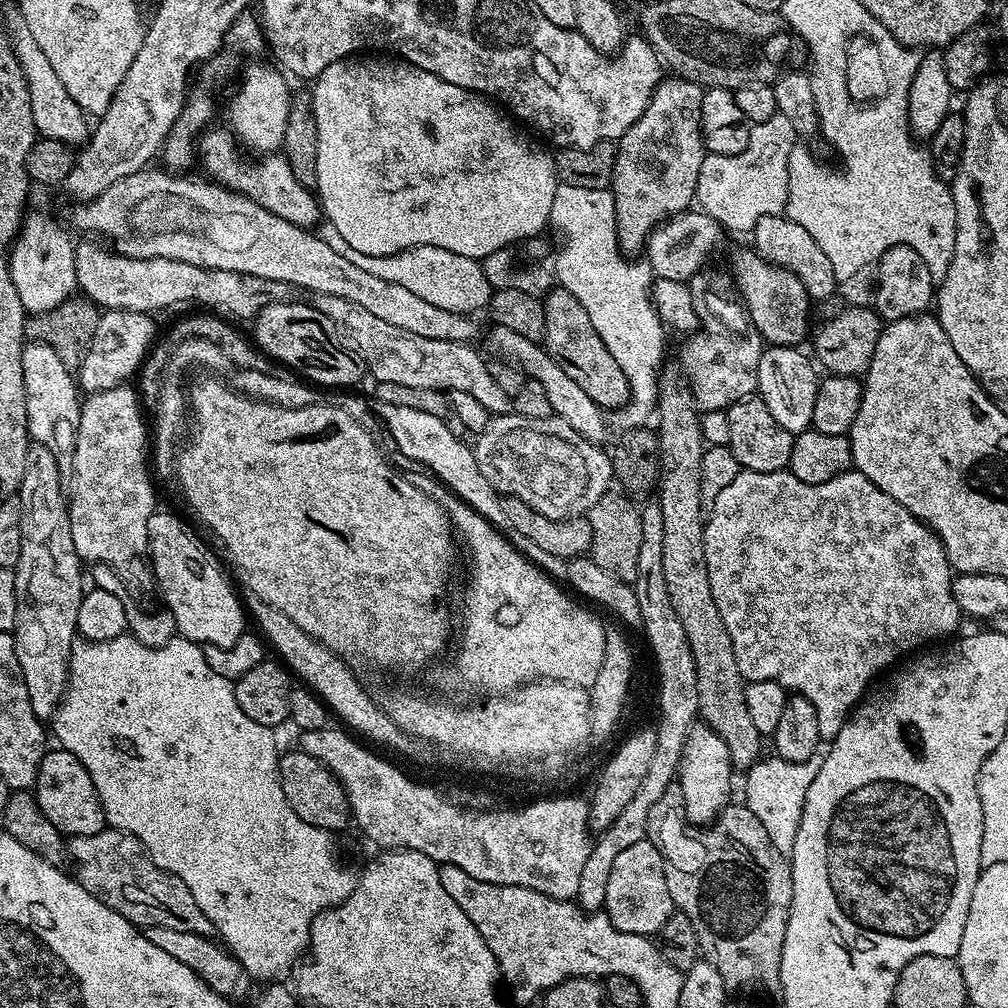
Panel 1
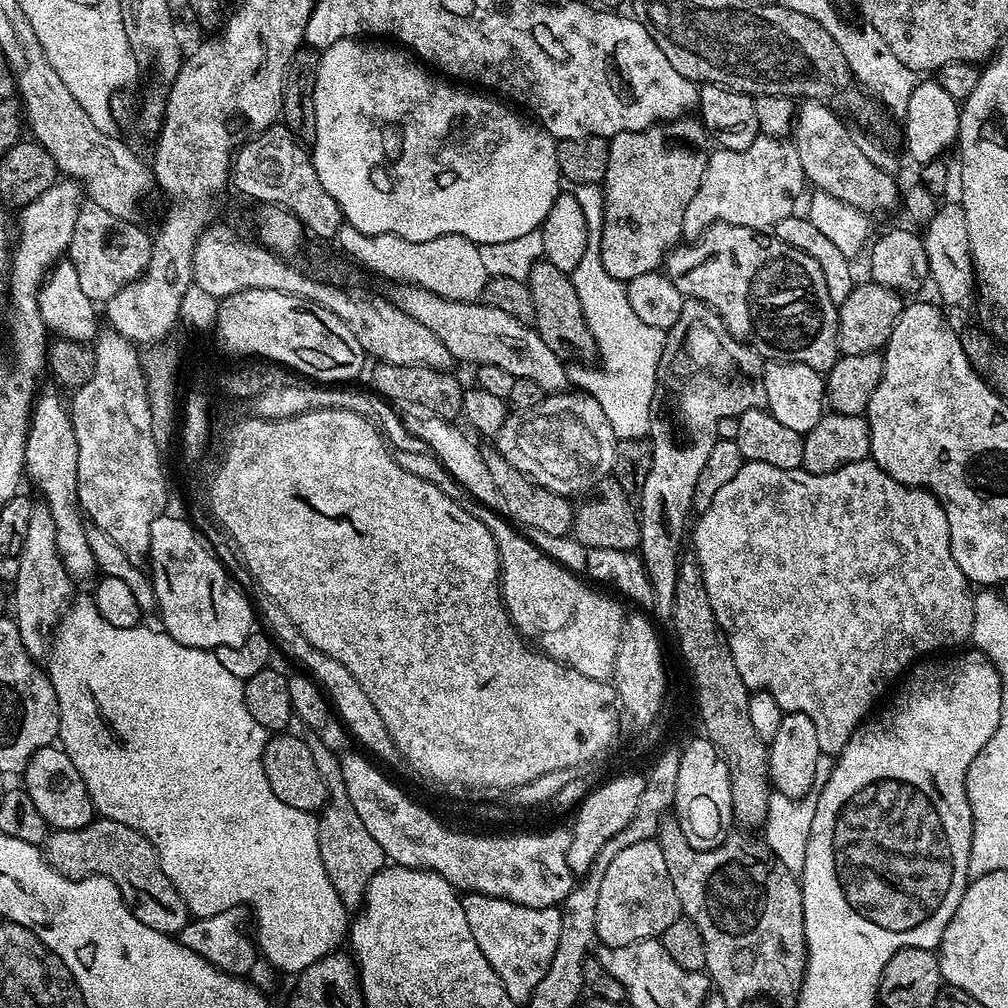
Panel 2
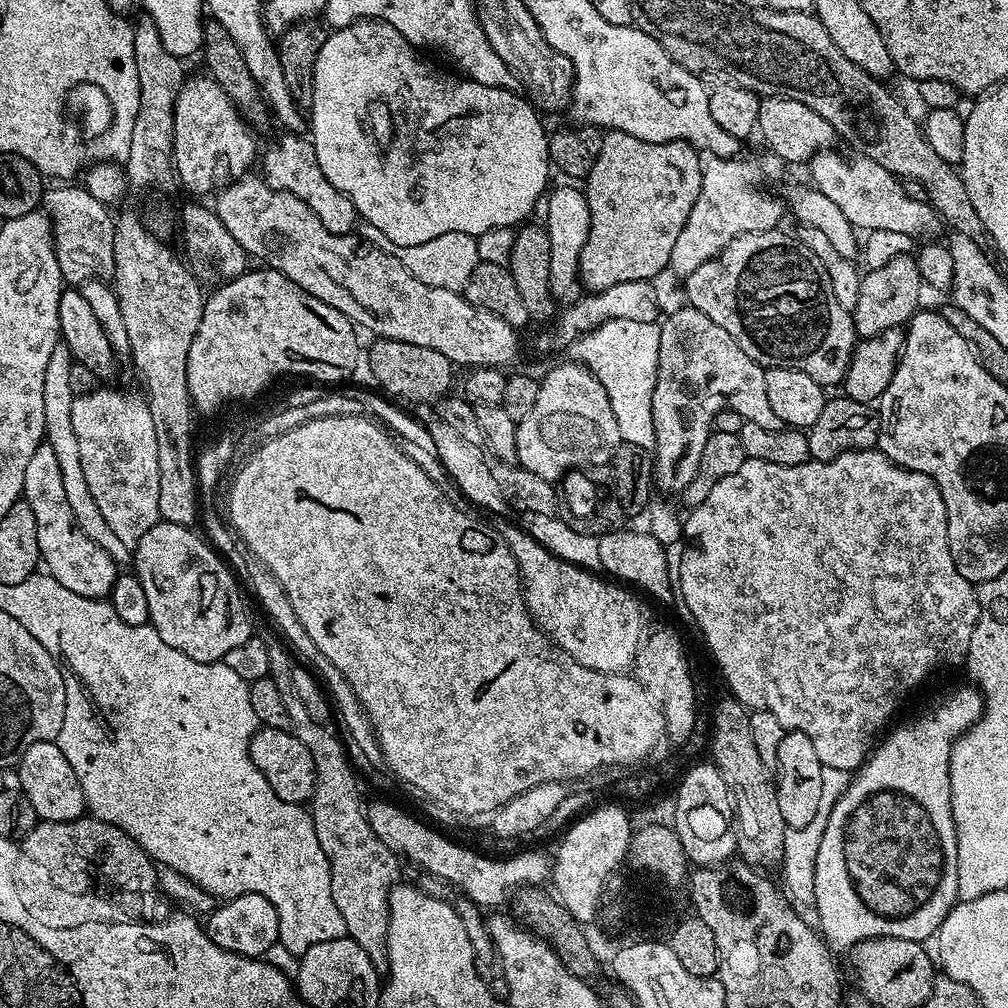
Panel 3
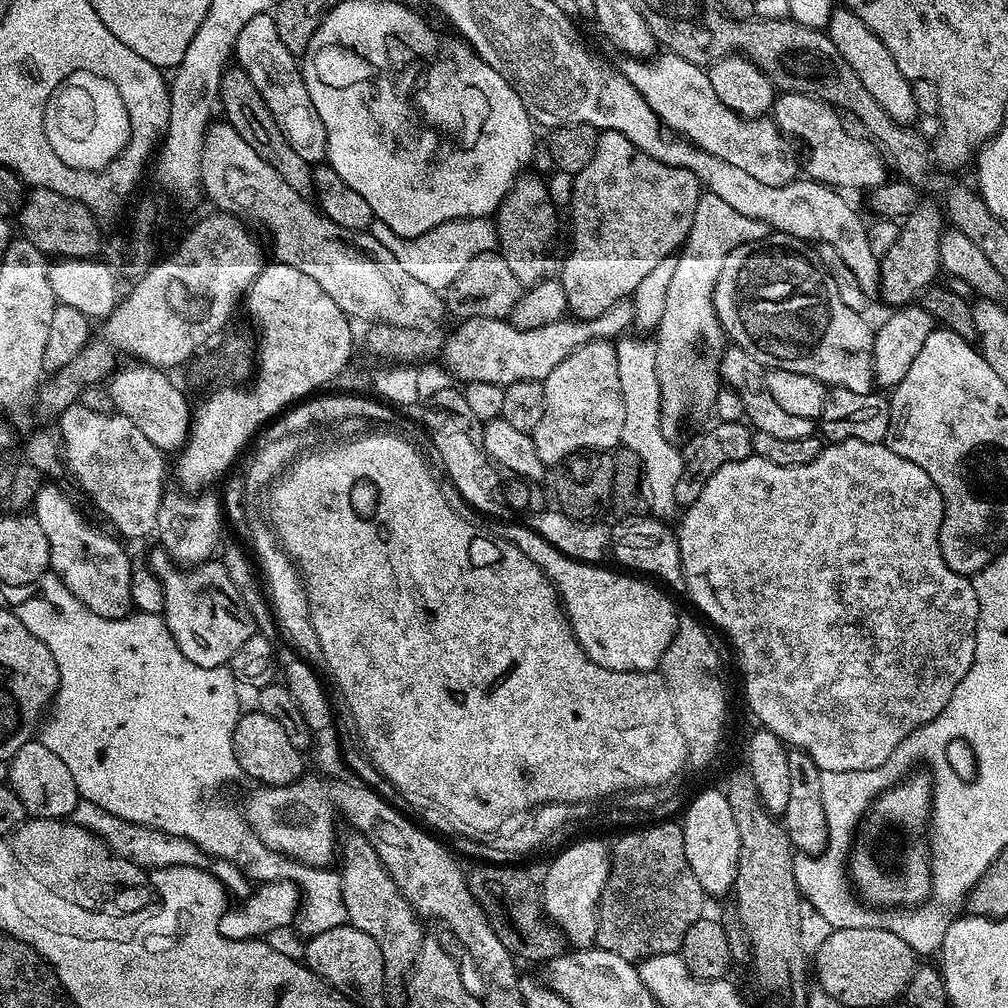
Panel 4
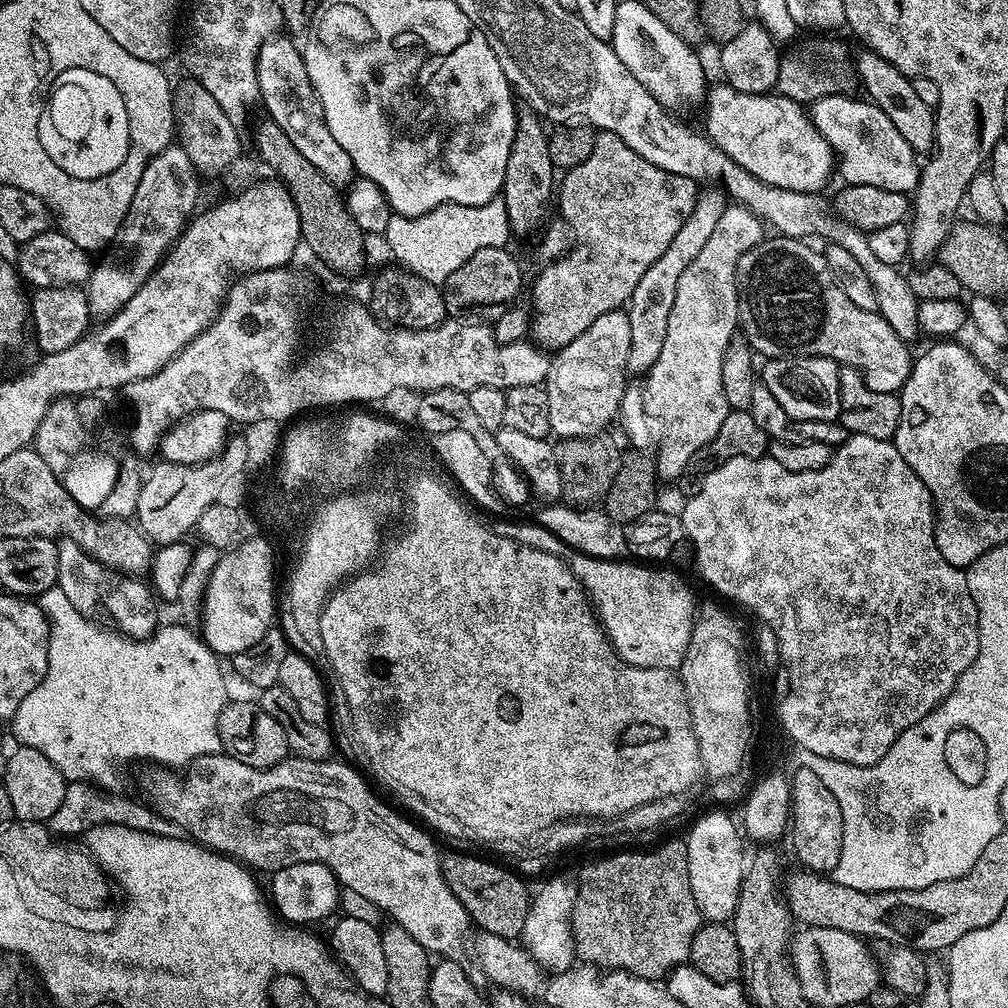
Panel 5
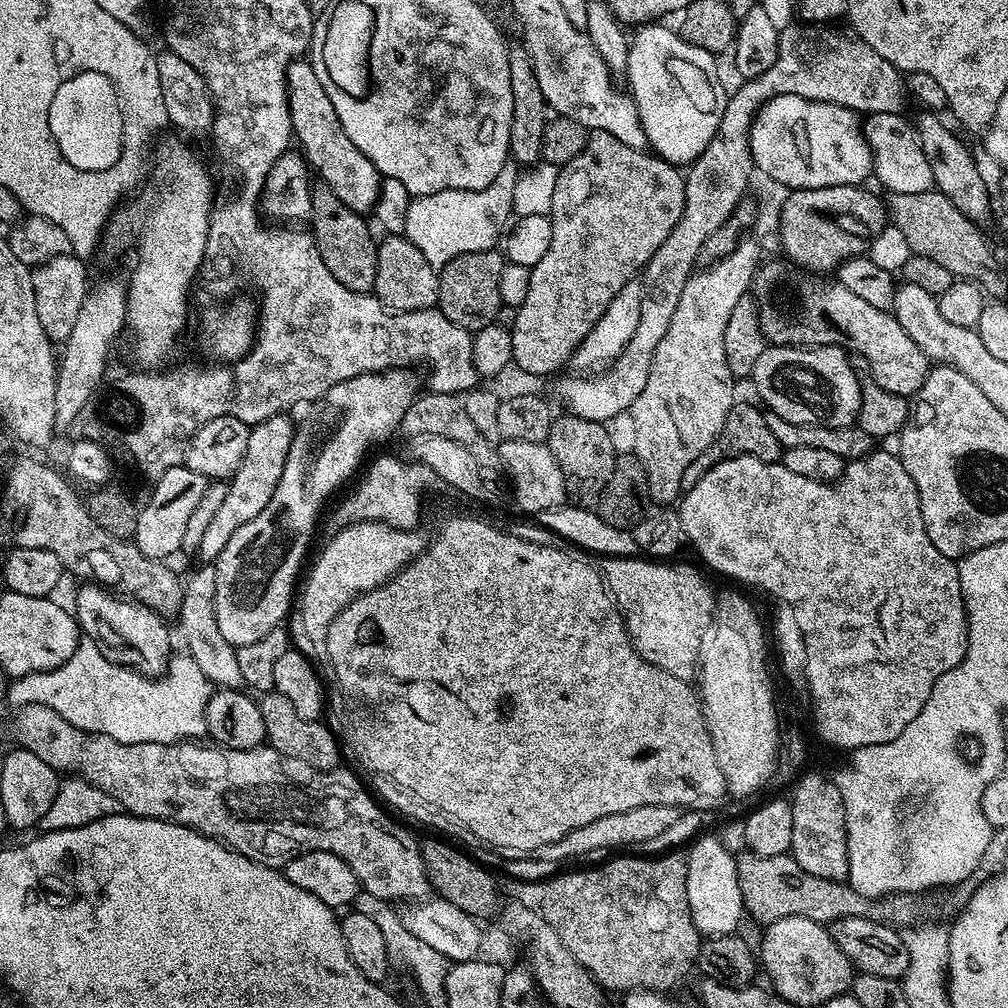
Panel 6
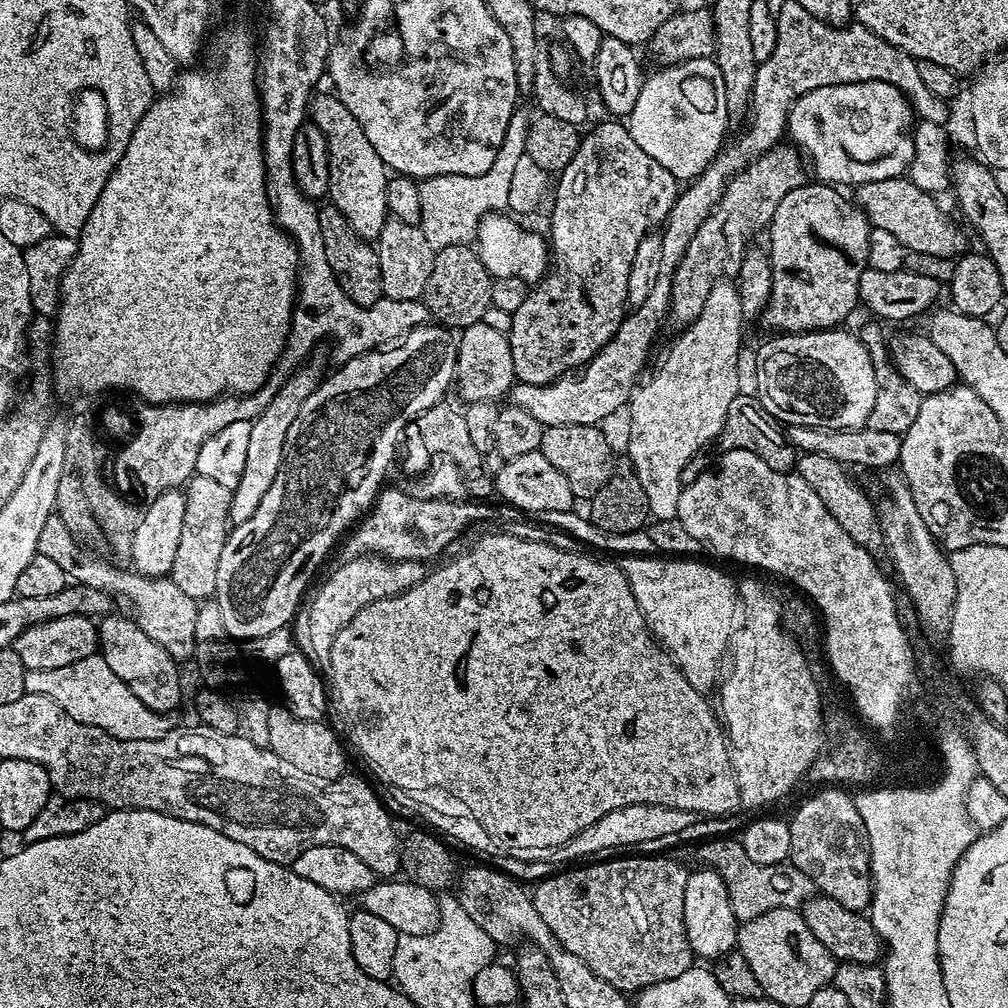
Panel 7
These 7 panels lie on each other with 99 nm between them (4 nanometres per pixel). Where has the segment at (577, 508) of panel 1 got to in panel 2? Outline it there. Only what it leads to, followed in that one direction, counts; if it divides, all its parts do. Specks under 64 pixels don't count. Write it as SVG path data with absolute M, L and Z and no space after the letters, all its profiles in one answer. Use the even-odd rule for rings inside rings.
M565 390L545 395L538 406L528 411L526 418L509 418L494 437L494 448L537 489L550 490L555 496L576 498L579 492L594 487L603 476L611 473L616 441L612 422L606 418L606 414L602 414L598 402L594 402L594 398L583 390Z

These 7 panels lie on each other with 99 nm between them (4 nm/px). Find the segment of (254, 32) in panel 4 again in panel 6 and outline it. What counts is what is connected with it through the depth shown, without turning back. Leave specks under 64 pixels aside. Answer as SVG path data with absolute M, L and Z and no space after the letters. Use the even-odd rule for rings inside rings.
M297 58L288 65L286 74L288 83L288 105L290 106L290 122L292 135L299 151L308 161L311 171L321 176L322 184L333 191L350 208L361 214L373 211L379 198L382 177L380 171L350 142L346 130L342 130L342 122L338 122L338 114L334 110L334 102L330 102L330 94L318 82L318 74L314 74L311 63L307 59Z

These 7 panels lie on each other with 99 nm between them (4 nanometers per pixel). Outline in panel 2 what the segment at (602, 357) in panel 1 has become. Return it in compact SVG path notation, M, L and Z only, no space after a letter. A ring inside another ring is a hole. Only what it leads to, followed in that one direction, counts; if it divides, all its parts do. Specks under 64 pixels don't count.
M541 258L529 271L526 283L530 290L530 302L534 306L532 324L542 338L542 342L546 342L546 346L550 346L550 350L554 350L554 354L558 354L558 358L562 361L595 361L598 356L596 343L589 333L586 320L580 310L571 275L565 274Z

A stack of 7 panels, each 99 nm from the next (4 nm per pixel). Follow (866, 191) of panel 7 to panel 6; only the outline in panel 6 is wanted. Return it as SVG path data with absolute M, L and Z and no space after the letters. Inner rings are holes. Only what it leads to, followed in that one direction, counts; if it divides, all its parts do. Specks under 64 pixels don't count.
M939 190L916 194L891 193L887 197L886 207L891 227L902 230L912 255L934 258L934 262L939 262L944 269L950 270L954 278L975 280L988 290L999 282L1000 260L996 257L995 246L988 241L987 234L983 232L985 229L970 218L966 218L966 214L962 214L962 210L958 210L958 206L954 206L954 202L950 202L950 198L946 198Z

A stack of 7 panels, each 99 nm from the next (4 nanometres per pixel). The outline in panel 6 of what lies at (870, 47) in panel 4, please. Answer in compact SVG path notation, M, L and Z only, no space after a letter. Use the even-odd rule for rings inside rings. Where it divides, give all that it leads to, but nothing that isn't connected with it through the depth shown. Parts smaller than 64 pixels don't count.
M924 110L919 113L921 116L914 120L916 137L920 140L922 154L930 164L931 173L935 187L966 218L970 218L975 224L983 225L984 219L992 212L992 204L988 201L988 188L984 185L984 176L980 173L980 168L976 165L976 160L972 157L972 152L939 120L937 113L932 110Z

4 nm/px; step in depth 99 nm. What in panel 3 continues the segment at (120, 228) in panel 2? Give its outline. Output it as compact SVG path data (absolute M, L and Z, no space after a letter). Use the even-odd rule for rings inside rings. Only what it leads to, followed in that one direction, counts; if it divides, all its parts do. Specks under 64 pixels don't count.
M84 186L60 187L64 188L49 187L45 191L42 208L52 221L52 241L65 281L72 286L81 286L89 280L111 277L115 270L114 238L117 221L108 213L109 205L94 198Z

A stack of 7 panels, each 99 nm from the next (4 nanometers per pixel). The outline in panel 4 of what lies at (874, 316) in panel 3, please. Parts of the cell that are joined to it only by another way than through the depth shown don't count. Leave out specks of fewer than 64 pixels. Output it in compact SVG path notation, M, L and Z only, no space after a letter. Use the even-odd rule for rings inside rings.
M921 203L919 208L909 212L900 224L900 237L886 254L880 257L880 290L888 306L907 306L933 283L940 267L940 234L945 231L946 220L935 203Z

